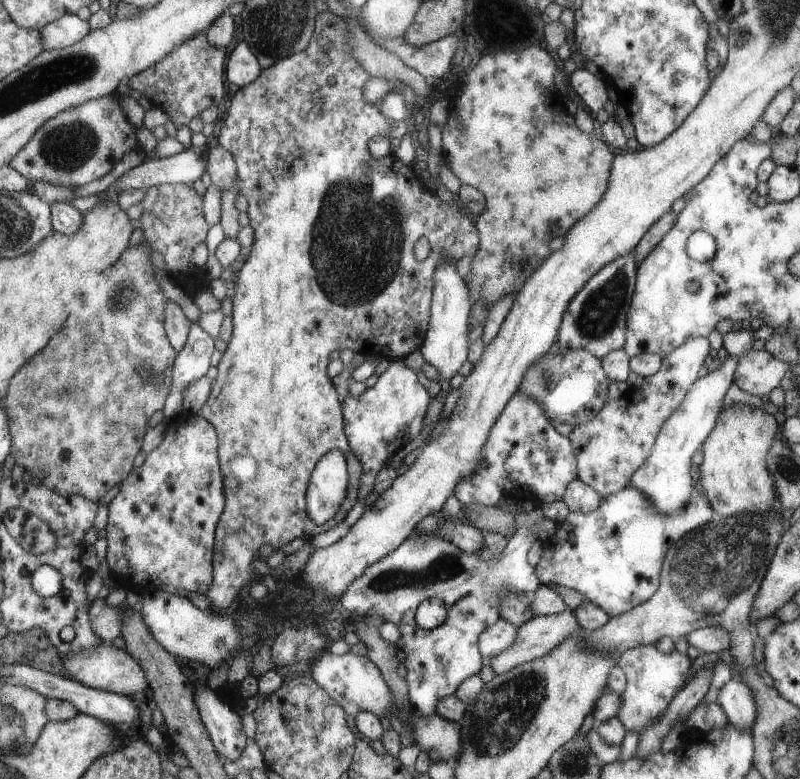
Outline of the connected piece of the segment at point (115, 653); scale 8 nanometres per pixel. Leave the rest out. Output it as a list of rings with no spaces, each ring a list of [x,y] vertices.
[[[103,644],[95,649],[82,649],[67,657],[62,655],[66,676],[74,681],[81,681],[85,686],[102,691],[121,693],[128,696],[137,692],[147,693],[148,685],[144,670],[125,649],[119,649],[111,644]]]

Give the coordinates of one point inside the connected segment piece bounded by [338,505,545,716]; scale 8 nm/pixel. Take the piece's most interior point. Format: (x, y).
(424, 566)

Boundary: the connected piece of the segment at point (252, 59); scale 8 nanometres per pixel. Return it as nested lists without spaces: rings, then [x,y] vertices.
[[[241,41],[231,50],[228,56],[228,66],[225,67],[225,78],[235,86],[245,86],[255,80],[262,69],[250,46]]]

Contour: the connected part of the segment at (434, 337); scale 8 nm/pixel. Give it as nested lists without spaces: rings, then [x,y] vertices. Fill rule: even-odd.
[[[444,257],[434,272],[433,296],[431,298],[431,311],[429,313],[429,328],[424,336],[424,342],[418,348],[423,360],[433,365],[437,370],[439,380],[452,379],[459,366],[467,358],[467,316],[471,310],[472,301],[469,298],[469,291],[463,280],[457,276],[455,263],[450,257]]]

